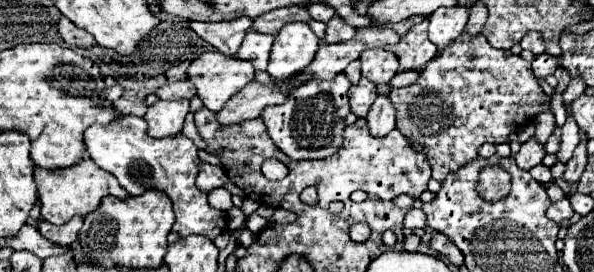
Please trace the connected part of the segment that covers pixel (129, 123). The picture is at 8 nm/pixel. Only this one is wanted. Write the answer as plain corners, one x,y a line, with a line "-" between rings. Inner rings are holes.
120,115
108,125
92,125
84,133
84,145
90,159
104,171
112,173
118,183
130,193
140,195
148,189
158,189
170,195
174,203
176,223
174,231
180,237
192,233
206,235
210,229
226,227
226,213
212,209
206,195
194,185
198,175
198,147
186,135
176,135
168,139
152,139
146,135
146,123
136,115

